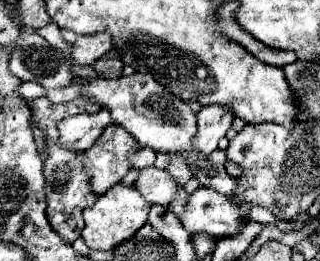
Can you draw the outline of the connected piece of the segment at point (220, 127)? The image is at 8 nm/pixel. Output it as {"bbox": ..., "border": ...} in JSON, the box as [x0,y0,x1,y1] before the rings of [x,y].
{"bbox":[192,106,234,158],"border":[[[202,106],[202,110],[196,114],[196,120],[198,120],[198,132],[192,144],[206,158],[210,152],[218,148],[220,138],[226,136],[234,116],[232,110],[224,110],[222,106]]]}

